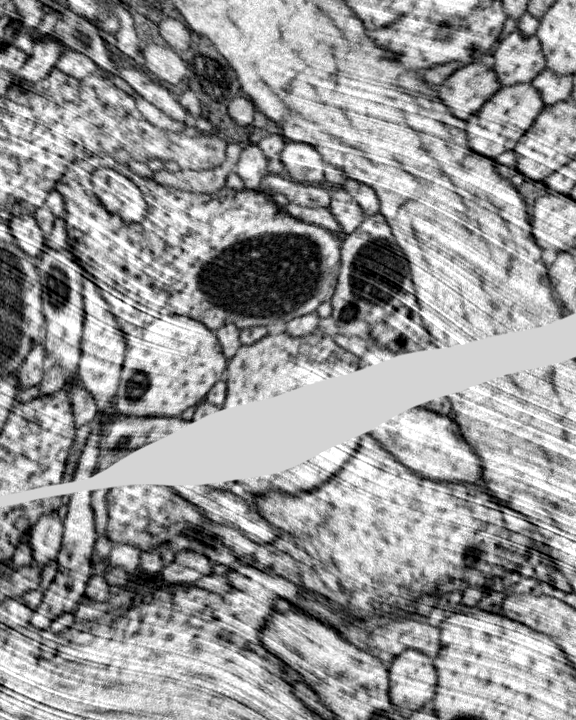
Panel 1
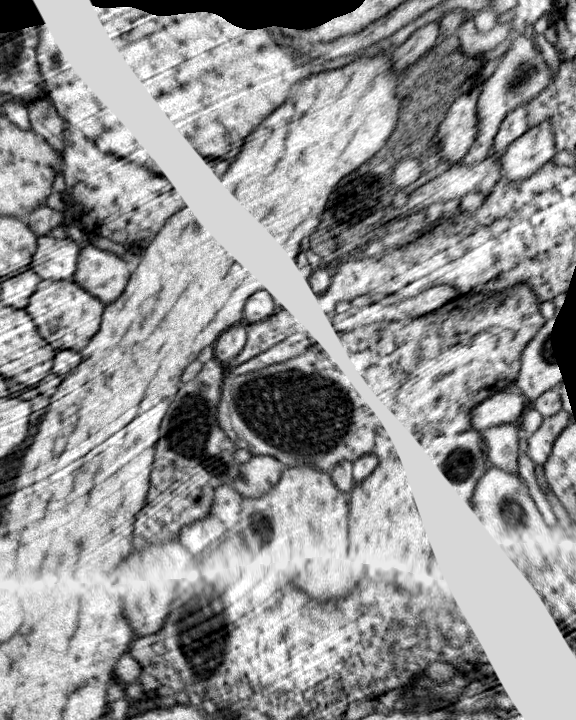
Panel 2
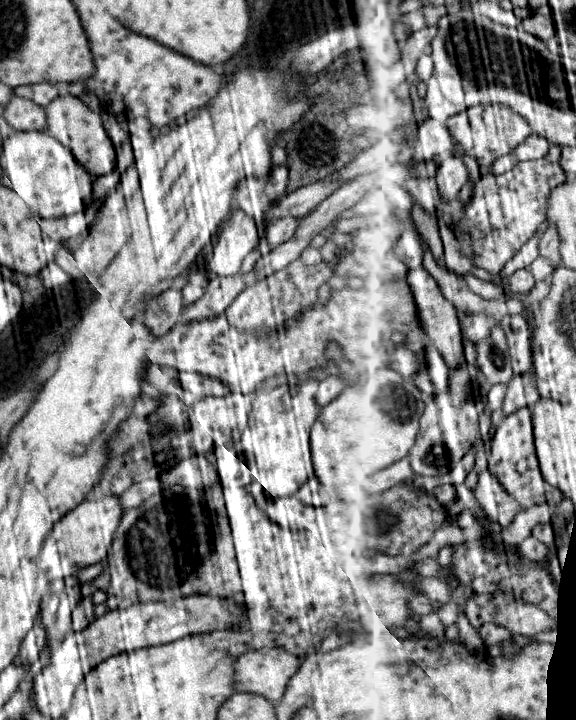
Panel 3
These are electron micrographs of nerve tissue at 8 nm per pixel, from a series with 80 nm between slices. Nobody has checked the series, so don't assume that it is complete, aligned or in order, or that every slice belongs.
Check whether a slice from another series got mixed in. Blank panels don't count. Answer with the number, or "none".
none

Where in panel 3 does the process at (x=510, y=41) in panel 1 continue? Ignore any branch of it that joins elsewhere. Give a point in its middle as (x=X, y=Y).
(x=23, y=115)

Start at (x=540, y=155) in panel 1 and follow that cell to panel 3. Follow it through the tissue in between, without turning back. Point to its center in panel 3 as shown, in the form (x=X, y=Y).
(x=2, y=218)

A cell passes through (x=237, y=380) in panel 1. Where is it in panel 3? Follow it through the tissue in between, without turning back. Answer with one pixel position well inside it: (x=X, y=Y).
(x=271, y=460)

